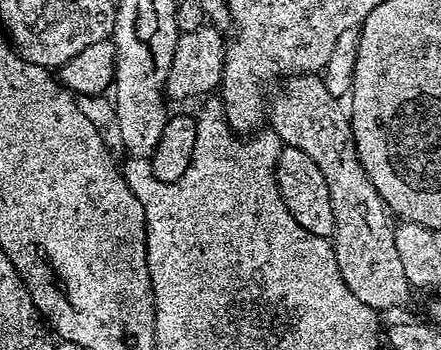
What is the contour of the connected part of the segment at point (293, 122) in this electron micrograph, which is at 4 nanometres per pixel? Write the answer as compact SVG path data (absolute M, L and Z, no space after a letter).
M300 73L287 76L285 81L282 94L269 102L268 125L270 121L269 128L283 145L296 147L296 151L304 151L304 155L311 157L312 163L320 167L324 183L328 183L336 267L340 267L340 275L344 275L348 291L375 311L398 309L408 304L412 287L408 283L408 275L404 275L400 254L396 252L392 217L356 155L347 110L343 106L341 109L338 106L341 104L328 95L321 76Z

